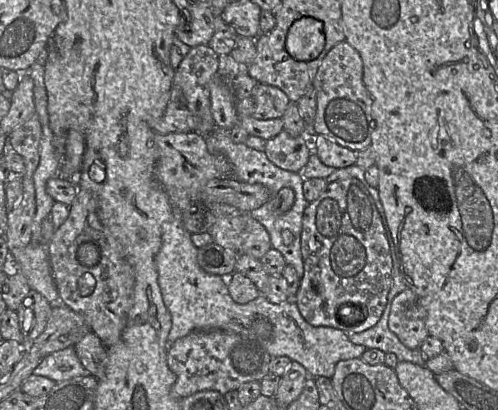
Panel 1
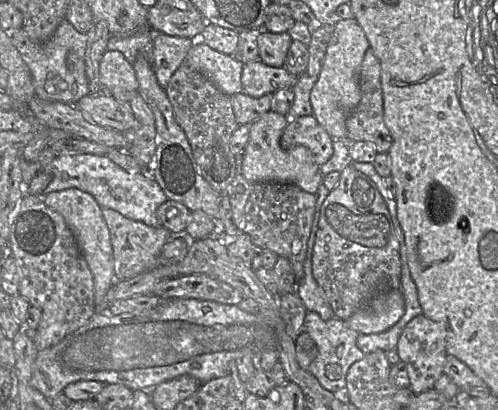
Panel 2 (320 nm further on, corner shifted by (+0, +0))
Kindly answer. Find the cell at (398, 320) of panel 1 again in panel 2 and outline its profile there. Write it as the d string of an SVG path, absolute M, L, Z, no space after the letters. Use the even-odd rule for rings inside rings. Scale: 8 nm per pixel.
M418 315L404 327L398 343L397 353L400 361L407 367L410 380L409 388L414 394L420 394L433 388L436 380L444 373L446 362L446 329L442 323Z

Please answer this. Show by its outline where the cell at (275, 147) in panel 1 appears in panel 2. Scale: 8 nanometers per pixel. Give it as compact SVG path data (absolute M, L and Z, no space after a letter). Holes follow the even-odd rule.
M306 115L289 120L280 144L285 150L298 145L307 147L312 152L315 162L322 166L333 155L333 140L314 115Z

